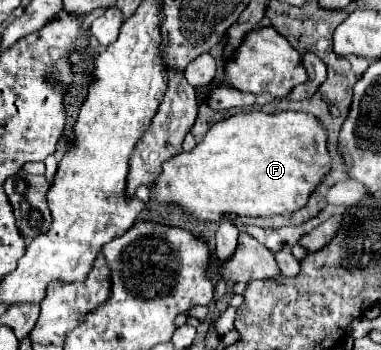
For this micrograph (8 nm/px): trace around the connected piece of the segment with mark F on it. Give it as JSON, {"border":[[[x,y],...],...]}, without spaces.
{"border":[[[252,110],[252,112],[242,112],[236,116],[230,116],[226,120],[216,122],[208,134],[204,136],[204,140],[192,150],[192,152],[180,152],[178,156],[174,156],[174,160],[168,160],[168,164],[162,170],[162,176],[158,176],[158,180],[152,184],[152,194],[162,202],[162,204],[178,204],[184,212],[192,214],[198,220],[210,220],[216,222],[224,216],[272,216],[272,214],[282,214],[288,216],[296,210],[300,210],[310,194],[316,190],[316,186],[322,182],[322,178],[330,172],[330,154],[328,154],[328,130],[322,126],[322,122],[308,112],[278,112],[278,114],[266,114],[262,110]]]}

